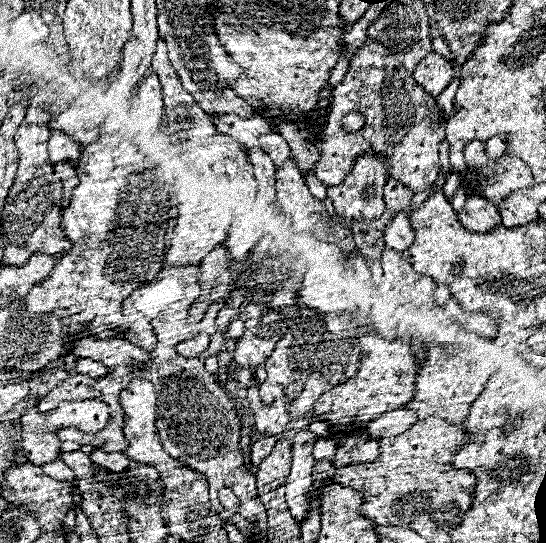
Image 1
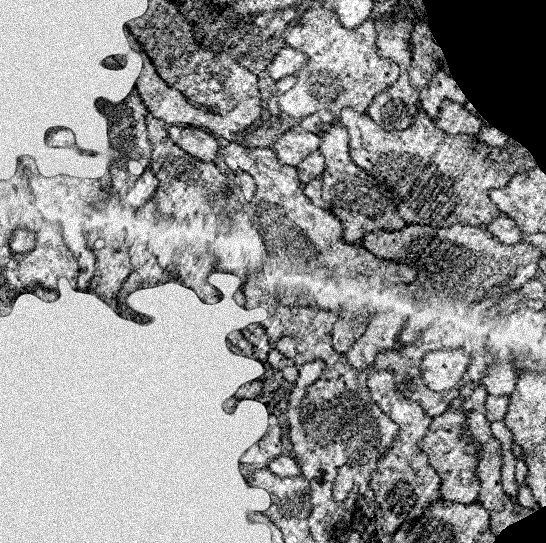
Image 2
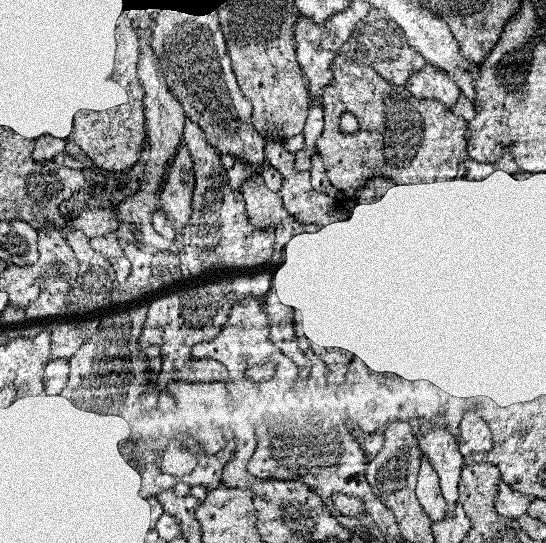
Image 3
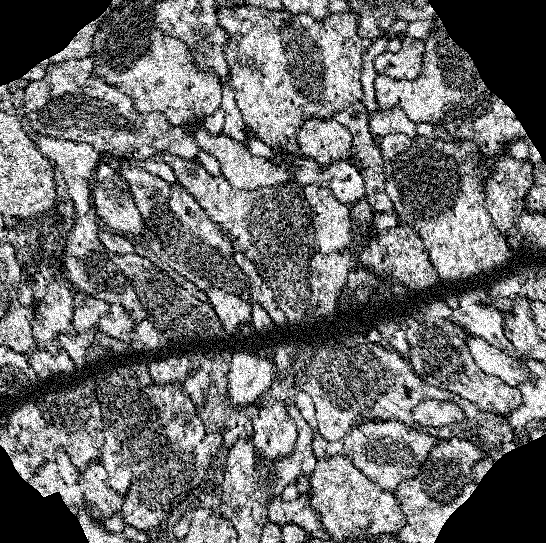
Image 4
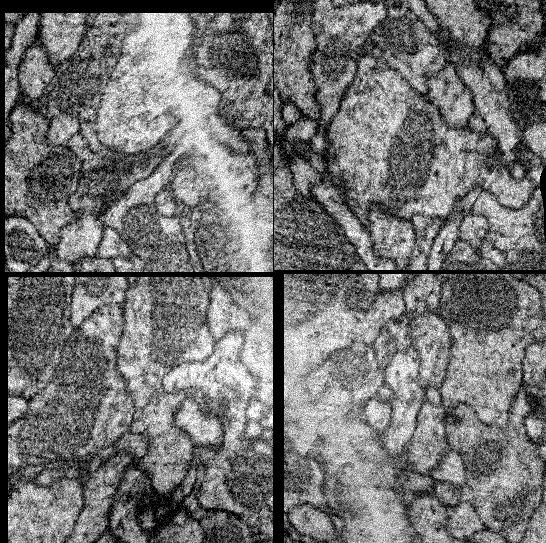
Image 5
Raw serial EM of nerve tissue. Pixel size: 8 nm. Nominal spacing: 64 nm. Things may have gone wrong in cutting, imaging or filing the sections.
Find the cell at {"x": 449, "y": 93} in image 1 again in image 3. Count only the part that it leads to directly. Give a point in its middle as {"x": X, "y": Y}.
{"x": 466, "y": 110}

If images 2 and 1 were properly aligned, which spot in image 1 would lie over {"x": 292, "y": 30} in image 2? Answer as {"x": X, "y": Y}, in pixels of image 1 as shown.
{"x": 10, "y": 3}

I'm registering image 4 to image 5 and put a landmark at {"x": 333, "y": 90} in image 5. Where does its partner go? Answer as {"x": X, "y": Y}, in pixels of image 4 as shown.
{"x": 219, "y": 66}

